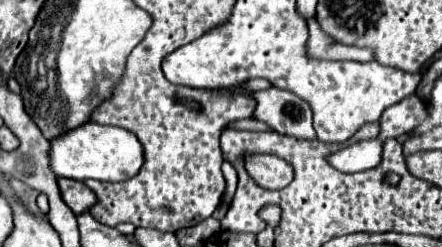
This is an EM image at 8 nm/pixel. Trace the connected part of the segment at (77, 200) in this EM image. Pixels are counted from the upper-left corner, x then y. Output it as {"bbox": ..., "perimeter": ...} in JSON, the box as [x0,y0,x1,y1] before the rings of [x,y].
{"bbox":[57,179,95,215],"perimeter":[[[57,179],[61,197],[65,199],[65,203],[69,205],[69,209],[79,215],[83,211],[87,211],[87,207],[91,207],[91,203],[95,203],[95,193],[83,183],[83,181],[75,181],[75,179]]]}

